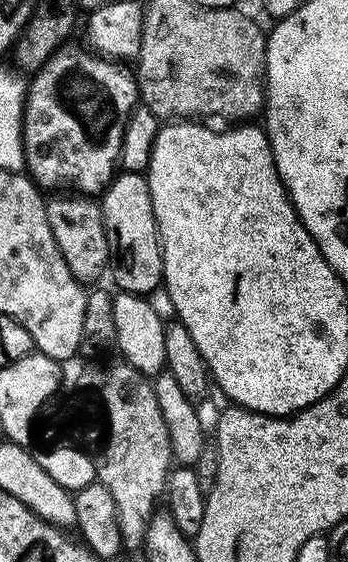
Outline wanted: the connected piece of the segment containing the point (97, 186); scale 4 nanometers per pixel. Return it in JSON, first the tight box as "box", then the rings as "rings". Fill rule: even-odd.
{"box":[23,44,140,196],"rings":[[[64,44],[59,47],[58,50],[53,52],[53,56],[47,58],[47,62],[39,70],[34,71],[33,77],[35,78],[25,90],[25,101],[23,104],[23,160],[25,163],[25,170],[28,175],[33,179],[36,186],[40,188],[46,188],[46,186],[64,186],[64,191],[67,192],[78,192],[83,196],[99,196],[102,195],[103,191],[111,185],[113,179],[116,177],[117,169],[115,170],[115,165],[119,162],[119,153],[123,150],[123,133],[127,130],[127,121],[130,120],[131,114],[130,110],[134,108],[135,102],[140,101],[139,97],[139,87],[137,85],[136,79],[131,78],[122,70],[122,65],[116,64],[114,61],[107,60],[104,61],[104,66],[100,70],[79,70],[82,66],[87,66],[91,62],[91,58],[87,54],[75,54],[71,58],[70,45]],[[95,82],[100,86],[101,89],[107,93],[107,98],[111,103],[103,102],[100,106],[95,106]]]}

